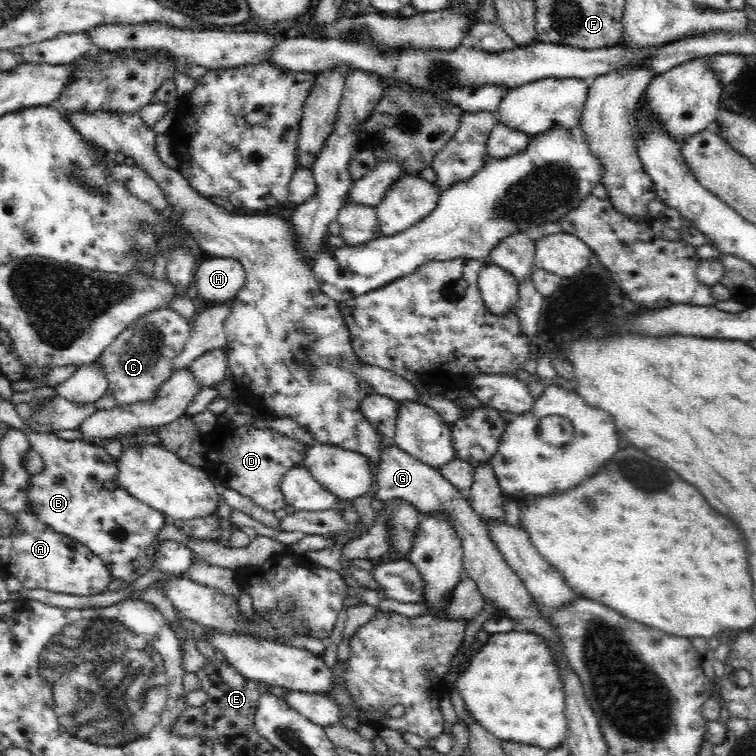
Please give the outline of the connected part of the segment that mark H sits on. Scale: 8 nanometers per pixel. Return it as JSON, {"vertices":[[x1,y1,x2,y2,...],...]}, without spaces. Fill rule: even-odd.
{"vertices":[[206,258,196,270,195,284,204,300,230,300,246,284,244,267,234,258]]}

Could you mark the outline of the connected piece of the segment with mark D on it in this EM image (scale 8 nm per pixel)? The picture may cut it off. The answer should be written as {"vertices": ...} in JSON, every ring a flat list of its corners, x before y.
{"vertices":[[184,414,164,426,154,427,152,434,159,438,160,447,177,454,178,459,206,472,211,478,218,478,221,490,234,490,268,512,285,508,282,477,292,468,303,466,308,444,270,427,258,428,251,423,240,427,213,425,212,432,200,432,191,416]]}

